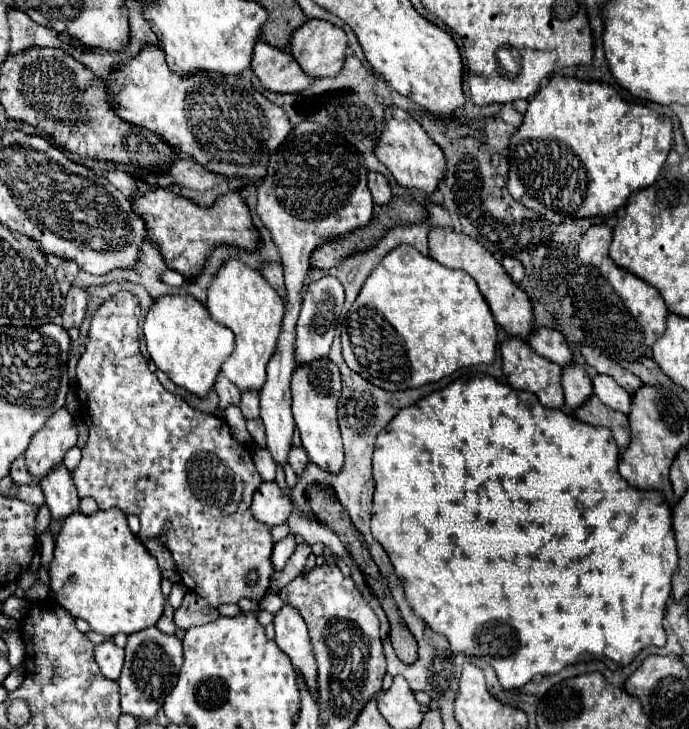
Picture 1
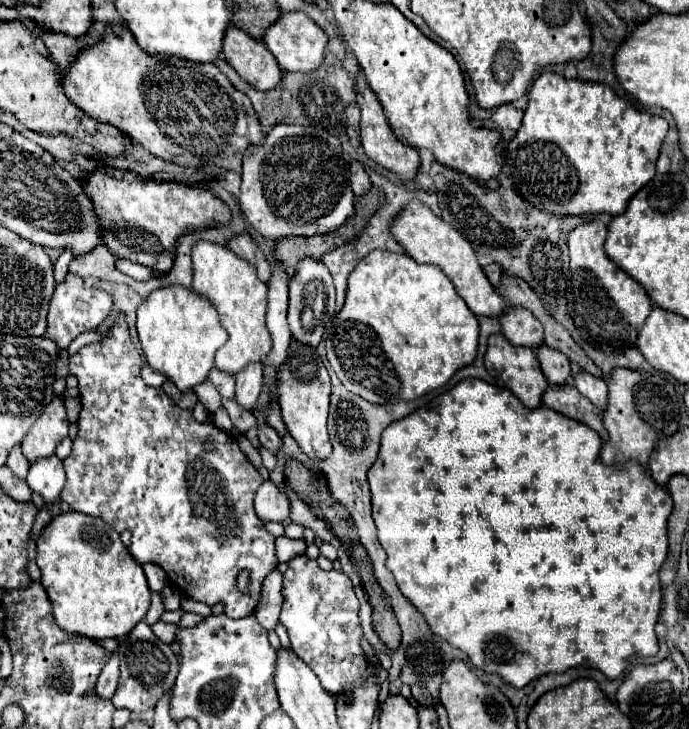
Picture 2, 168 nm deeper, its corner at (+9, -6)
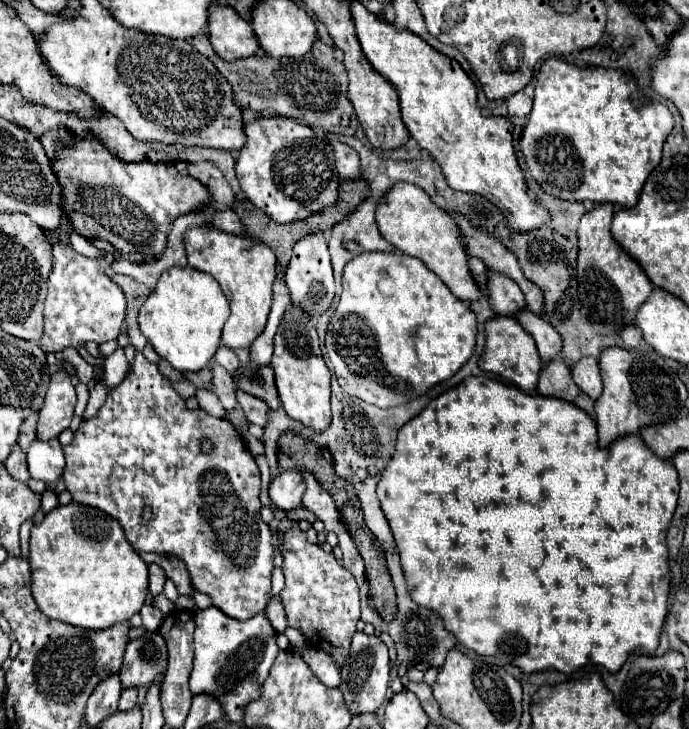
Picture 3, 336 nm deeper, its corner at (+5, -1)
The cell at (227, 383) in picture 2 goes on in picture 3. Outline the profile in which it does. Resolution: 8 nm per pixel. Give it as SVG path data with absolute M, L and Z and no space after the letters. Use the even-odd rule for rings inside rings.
M220 346L220 348L218 348L214 360L216 360L220 366L224 366L230 374L234 374L234 370L236 370L236 366L238 366L238 356L236 356L236 352L234 352L234 350L228 350L226 346Z

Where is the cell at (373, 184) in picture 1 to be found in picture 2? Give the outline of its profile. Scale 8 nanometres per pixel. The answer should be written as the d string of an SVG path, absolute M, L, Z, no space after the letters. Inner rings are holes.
M352 161L352 163L350 163L350 173L352 173L350 183L352 183L352 191L354 191L354 195L356 195L356 197L366 195L366 191L372 187L372 183L370 183L368 173L366 173L366 169L362 167L362 163Z

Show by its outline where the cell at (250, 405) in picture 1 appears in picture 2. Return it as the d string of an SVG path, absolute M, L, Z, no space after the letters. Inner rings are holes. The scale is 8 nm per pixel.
M252 363L240 375L236 375L236 401L240 401L240 407L246 407L246 411L252 411L256 405L256 399L262 391L262 363Z

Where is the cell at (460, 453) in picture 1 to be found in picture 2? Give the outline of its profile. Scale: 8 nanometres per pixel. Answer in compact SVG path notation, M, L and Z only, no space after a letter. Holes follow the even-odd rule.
M464 379L438 397L438 407L422 407L390 423L380 439L378 457L368 469L378 539L388 555L386 567L394 575L402 595L428 619L432 633L464 651L486 675L498 675L516 689L522 689L534 677L562 673L576 665L600 669L608 679L616 679L624 671L624 661L628 657L652 657L658 653L658 639L654 633L662 603L658 571L668 553L666 521L672 511L672 497L654 483L648 471L638 463L632 461L624 467L606 467L598 455L600 437L590 427L584 427L584 423L576 423L544 405L530 411L508 389L498 389L482 379Z

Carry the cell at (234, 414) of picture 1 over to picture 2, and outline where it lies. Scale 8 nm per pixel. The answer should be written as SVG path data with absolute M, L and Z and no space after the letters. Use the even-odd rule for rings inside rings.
M206 379L204 383L200 383L194 391L196 391L200 403L202 403L208 411L218 411L218 409L222 409L222 397L220 397L220 393L216 391L216 387L214 387L208 379Z

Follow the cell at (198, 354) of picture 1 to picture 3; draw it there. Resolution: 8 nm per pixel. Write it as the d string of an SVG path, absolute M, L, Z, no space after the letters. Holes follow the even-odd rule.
M170 268L160 276L156 288L146 298L138 320L142 334L162 358L180 372L196 372L206 368L214 358L228 316L230 304L210 274L194 268Z

